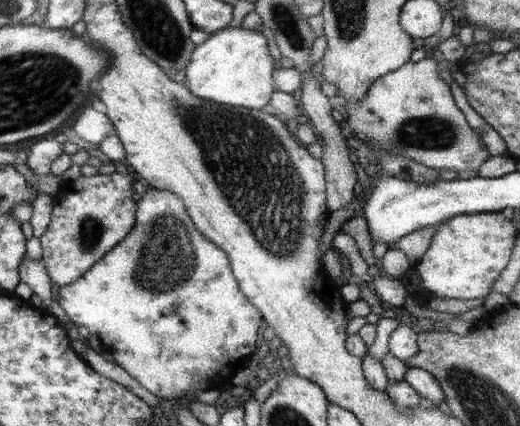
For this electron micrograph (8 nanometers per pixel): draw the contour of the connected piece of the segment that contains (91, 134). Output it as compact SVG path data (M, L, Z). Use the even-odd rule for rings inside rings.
M91 106L83 108L75 118L73 132L78 138L95 145L114 132L110 120Z

